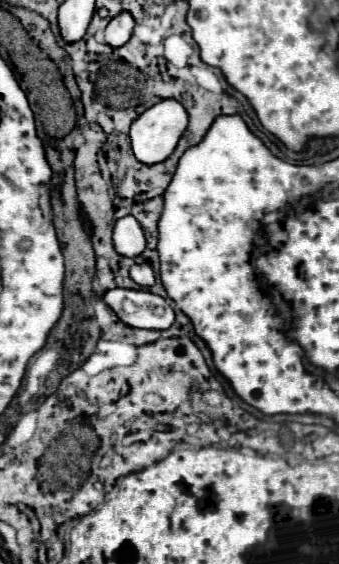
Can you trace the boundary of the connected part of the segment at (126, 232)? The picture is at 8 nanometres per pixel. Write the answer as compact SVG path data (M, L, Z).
M123 216L115 222L113 244L121 256L135 258L145 250L145 236L141 224L133 216Z

